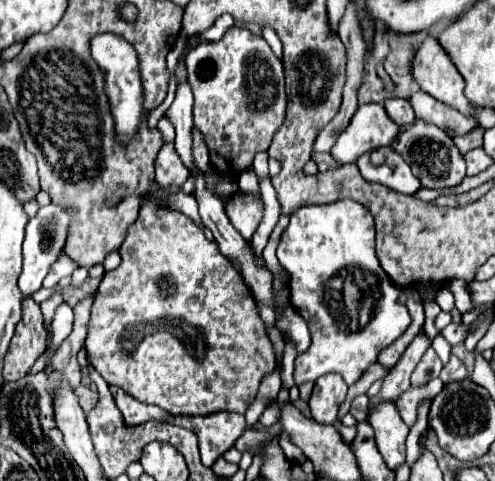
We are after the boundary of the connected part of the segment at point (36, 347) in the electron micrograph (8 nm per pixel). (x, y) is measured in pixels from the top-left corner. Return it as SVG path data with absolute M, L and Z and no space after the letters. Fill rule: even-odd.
M27 298L21 304L21 310L21 320L15 326L15 334L3 362L5 380L23 378L47 348L47 328L39 304L33 298Z

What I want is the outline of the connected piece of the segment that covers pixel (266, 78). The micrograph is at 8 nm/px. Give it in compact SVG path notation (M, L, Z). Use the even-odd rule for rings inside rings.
M231 26L221 40L203 42L185 58L193 90L193 120L209 148L211 166L221 174L239 176L251 166L253 156L267 150L275 130L285 118L283 66L269 44L247 28Z

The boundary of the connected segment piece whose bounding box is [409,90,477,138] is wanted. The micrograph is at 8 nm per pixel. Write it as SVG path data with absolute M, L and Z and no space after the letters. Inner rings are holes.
M421 90L411 94L409 102L411 102L411 106L415 110L415 116L419 120L439 126L451 138L459 136L459 134L467 134L469 130L473 130L477 126L475 120L465 118L463 114L459 114L457 110L451 110L449 106L443 106L441 102L437 102L435 98L431 98L429 94L425 94Z

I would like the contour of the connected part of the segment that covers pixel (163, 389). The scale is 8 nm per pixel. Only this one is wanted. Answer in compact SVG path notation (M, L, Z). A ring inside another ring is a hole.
M153 184L151 190L149 190L149 196L143 200L143 206L139 210L139 218L135 220L135 224L129 226L127 238L125 238L125 242L119 248L121 264L115 270L105 272L105 276L103 276L99 288L97 288L97 296L95 296L95 302L93 302L93 308L91 308L89 332L87 332L87 340L85 340L87 358L89 358L89 362L95 366L95 370L103 376L103 380L109 386L123 388L129 396L137 398L139 402L159 406L159 408L167 410L173 416L177 416L177 414L189 414L189 416L201 414L201 416L205 416L205 414L219 412L219 410L245 414L247 406L257 396L261 378L267 372L275 370L275 352L273 352L273 346L271 346L269 336L265 332L265 324L261 320L259 308L257 308L255 300L251 298L251 292L247 290L241 274L237 272L237 268L227 258L223 258L219 254L219 248L215 246L215 242L207 240L203 230L189 216L185 216L185 214L181 214L177 210L171 210L169 206L161 204L159 198L157 198L159 192L163 192L167 196L173 196L175 192L181 192L181 188L179 186L159 186L159 184Z

